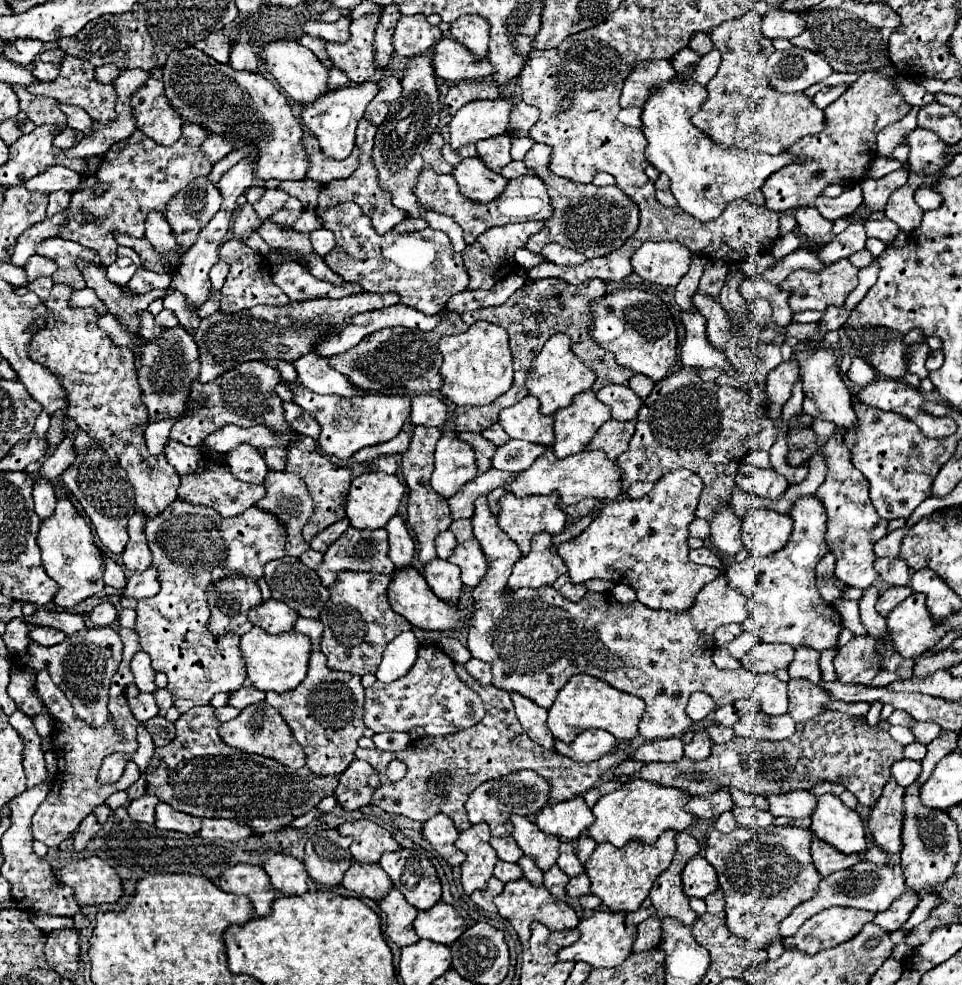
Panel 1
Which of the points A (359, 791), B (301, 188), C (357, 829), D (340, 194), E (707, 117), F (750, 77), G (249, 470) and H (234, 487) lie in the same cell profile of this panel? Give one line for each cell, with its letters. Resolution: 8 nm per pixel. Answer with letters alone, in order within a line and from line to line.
A
B
C
D
E F
G
H

